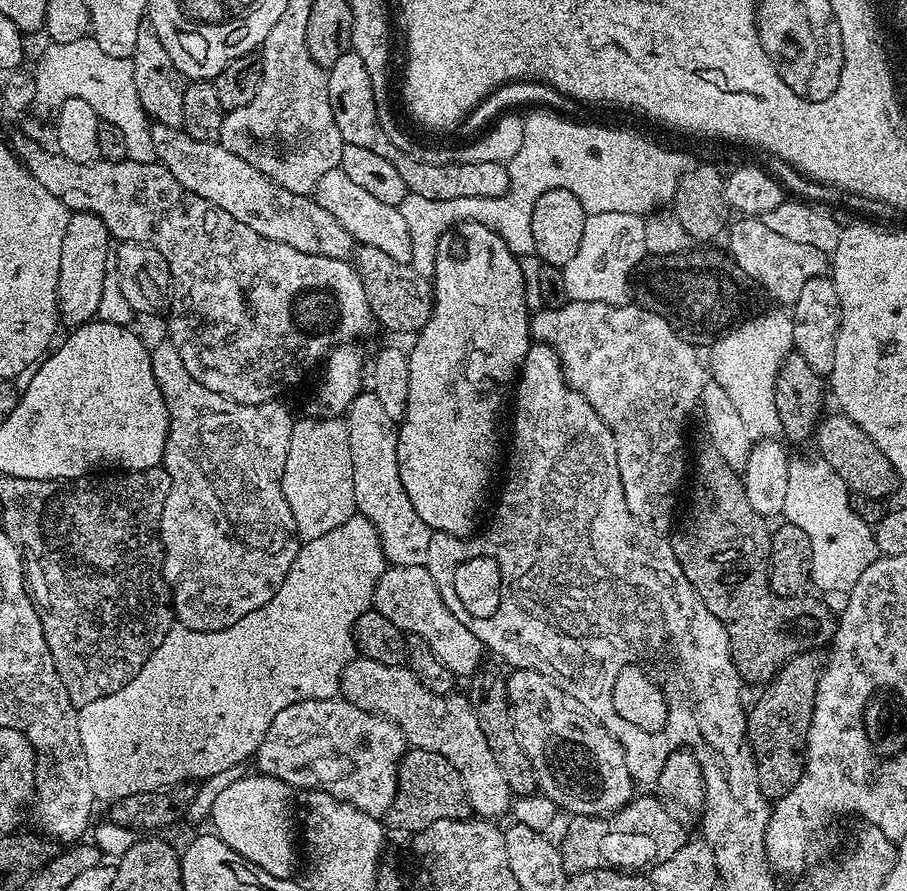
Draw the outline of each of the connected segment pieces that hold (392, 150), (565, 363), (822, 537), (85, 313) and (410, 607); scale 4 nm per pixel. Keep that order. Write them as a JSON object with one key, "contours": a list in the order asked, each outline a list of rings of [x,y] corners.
{"contours":[[[[355,50],[342,54],[342,58],[338,58],[338,62],[334,62],[334,66],[327,69],[326,73],[330,110],[334,110],[334,126],[338,126],[338,134],[341,141],[350,146],[362,146],[366,150],[374,150],[374,154],[378,154],[381,158],[386,158],[386,162],[390,162],[390,166],[394,166],[394,170],[398,170],[398,174],[402,174],[402,182],[406,182],[409,192],[422,194],[422,198],[430,198],[431,200],[445,200],[446,198],[498,198],[508,192],[508,169],[505,165],[498,162],[431,164],[430,162],[422,162],[421,160],[410,158],[410,154],[406,154],[401,148],[394,146],[394,142],[387,140],[386,130],[382,130],[382,126],[378,122],[376,99],[374,98],[374,90],[370,82],[370,74],[366,74],[366,62],[362,62],[362,58]]],[[[568,300],[560,308],[544,308],[540,310],[537,316],[535,313],[530,320],[530,336],[533,341],[548,344],[556,351],[560,359],[560,365],[564,371],[564,381],[590,404],[592,409],[599,414],[605,426],[612,431],[612,437],[616,443],[616,457],[618,458],[620,481],[626,494],[626,506],[630,506],[630,514],[634,514],[634,518],[638,518],[638,522],[642,522],[642,526],[653,528],[655,532],[661,534],[667,533],[673,527],[672,515],[676,512],[676,499],[680,496],[680,487],[683,484],[685,487],[686,477],[690,472],[690,456],[689,453],[684,453],[684,423],[687,422],[688,415],[692,411],[694,413],[697,411],[700,395],[706,383],[706,368],[702,363],[702,356],[700,360],[699,354],[696,353],[699,352],[697,345],[687,344],[673,330],[670,322],[666,322],[666,318],[658,318],[654,314],[650,314],[650,310],[641,308],[632,302],[625,304],[606,304],[604,302],[578,302],[577,300]]],[[[789,459],[786,506],[782,516],[787,523],[798,526],[798,530],[810,538],[810,584],[817,593],[847,594],[856,585],[858,578],[862,578],[862,570],[866,570],[866,566],[878,558],[873,525],[854,514],[852,496],[846,482],[842,482],[842,478],[830,470],[825,460]]],[[[74,212],[68,217],[66,234],[62,238],[62,262],[58,270],[58,290],[56,291],[56,310],[61,321],[68,326],[89,323],[99,313],[99,304],[103,300],[103,274],[110,267],[110,237],[100,218],[89,212]]],[[[393,564],[385,567],[382,578],[376,584],[374,608],[382,614],[382,618],[390,618],[390,622],[394,622],[398,630],[426,641],[430,650],[434,650],[438,662],[442,662],[442,666],[446,666],[446,670],[450,670],[453,677],[471,677],[481,667],[480,659],[486,656],[484,644],[474,638],[474,634],[470,634],[470,630],[462,626],[458,618],[454,618],[425,565]]]]}

